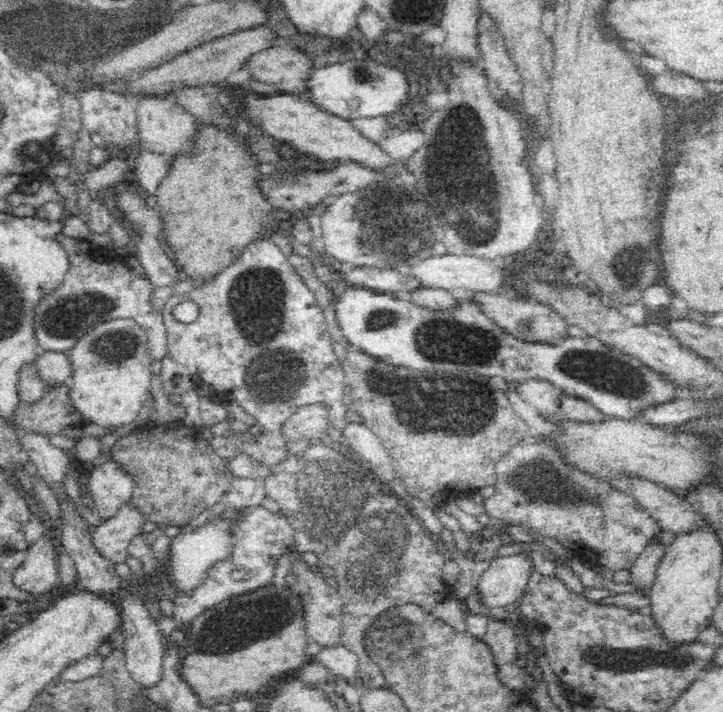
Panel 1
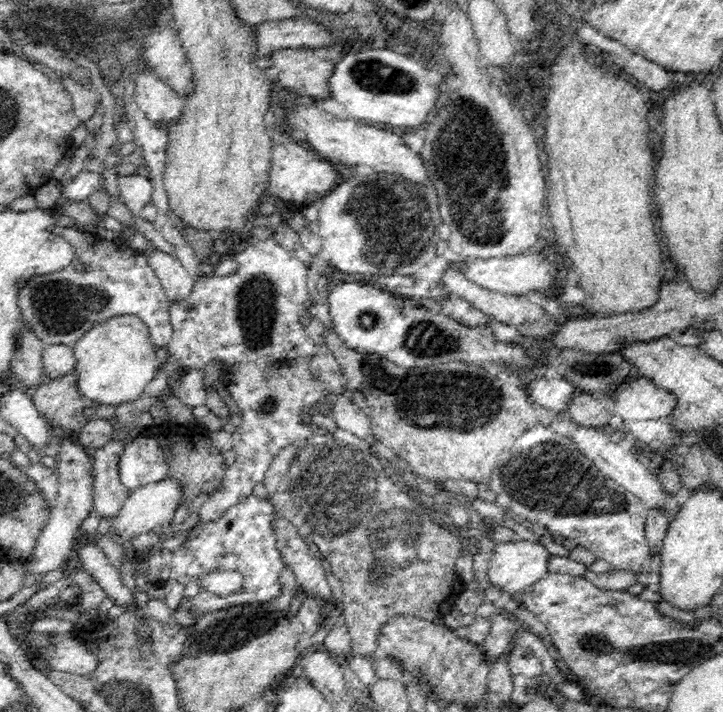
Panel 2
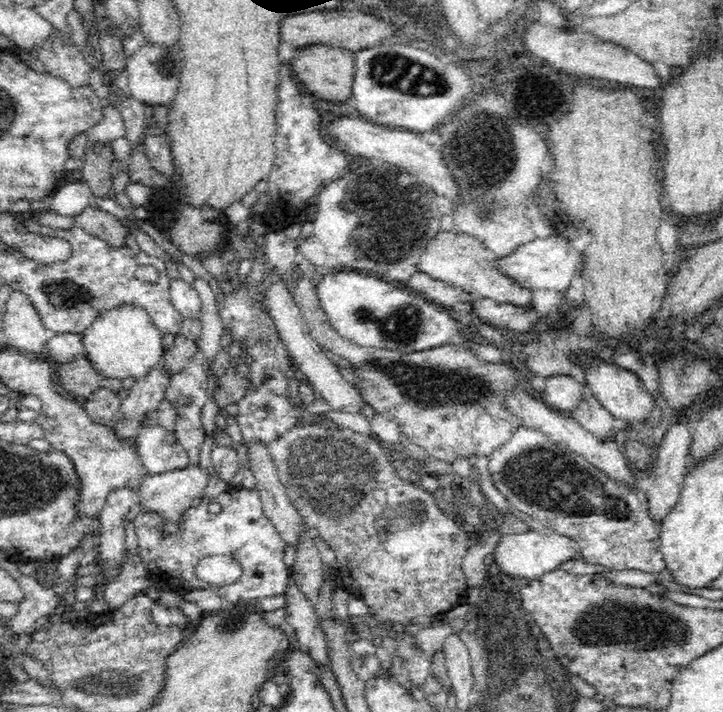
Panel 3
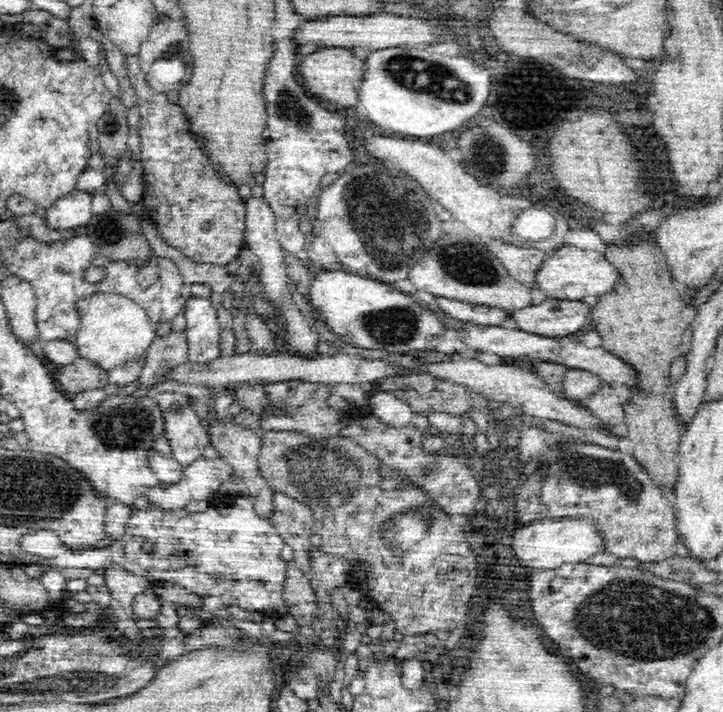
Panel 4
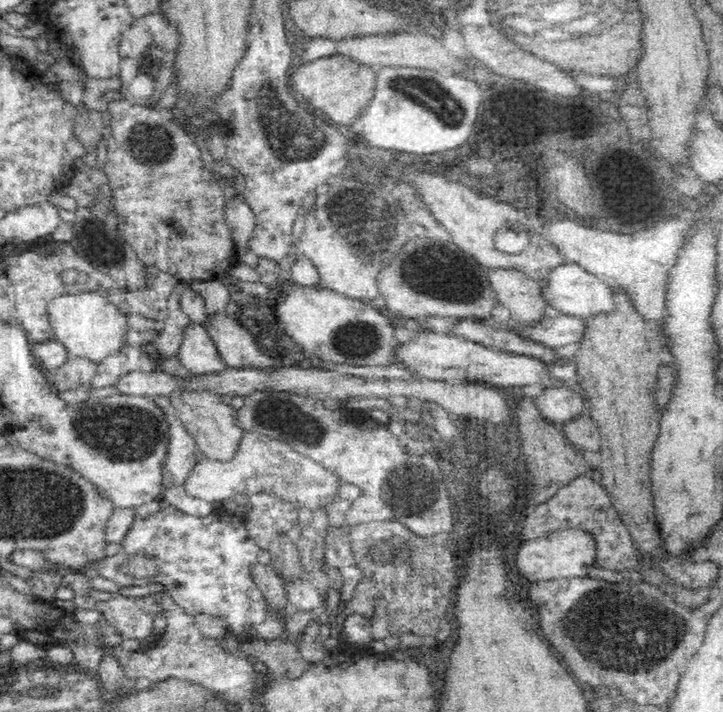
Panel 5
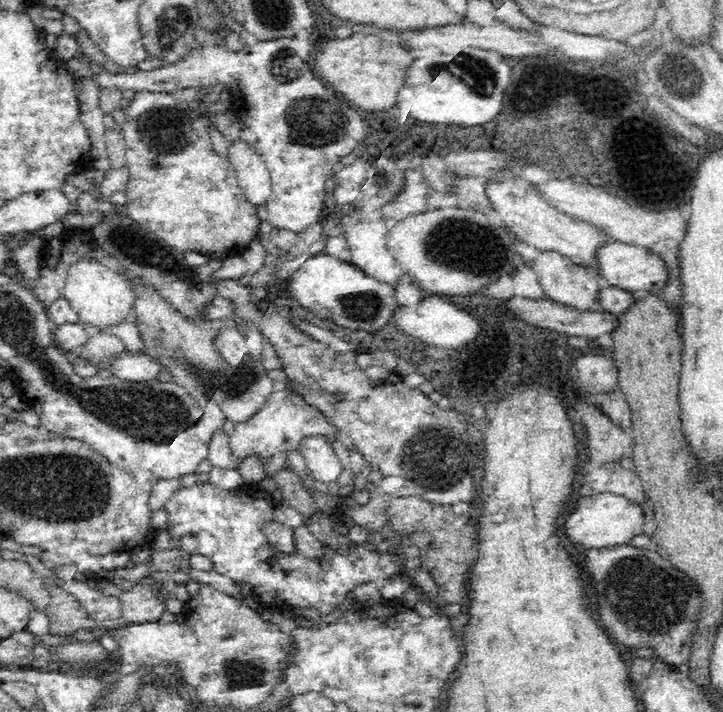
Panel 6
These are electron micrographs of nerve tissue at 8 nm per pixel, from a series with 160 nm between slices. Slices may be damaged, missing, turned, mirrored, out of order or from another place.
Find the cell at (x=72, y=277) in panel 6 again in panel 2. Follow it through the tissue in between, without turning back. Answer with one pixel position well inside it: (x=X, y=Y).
(x=115, y=362)

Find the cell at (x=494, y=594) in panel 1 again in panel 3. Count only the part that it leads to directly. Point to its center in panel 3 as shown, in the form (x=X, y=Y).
(x=526, y=556)

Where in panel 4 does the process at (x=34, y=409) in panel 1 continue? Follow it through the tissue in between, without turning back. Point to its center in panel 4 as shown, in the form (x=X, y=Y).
(x=81, y=374)

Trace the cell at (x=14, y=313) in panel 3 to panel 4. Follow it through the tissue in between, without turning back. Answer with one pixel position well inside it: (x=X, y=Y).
(x=19, y=294)

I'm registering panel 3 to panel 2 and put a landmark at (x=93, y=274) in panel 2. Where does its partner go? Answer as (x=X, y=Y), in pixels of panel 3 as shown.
(x=95, y=275)

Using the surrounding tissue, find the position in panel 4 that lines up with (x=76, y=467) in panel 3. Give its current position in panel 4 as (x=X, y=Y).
(x=61, y=479)

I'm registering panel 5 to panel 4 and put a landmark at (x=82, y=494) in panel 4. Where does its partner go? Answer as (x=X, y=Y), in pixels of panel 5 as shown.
(x=70, y=510)

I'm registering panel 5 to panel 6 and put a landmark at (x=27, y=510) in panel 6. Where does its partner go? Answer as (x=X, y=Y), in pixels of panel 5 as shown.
(x=11, y=522)

